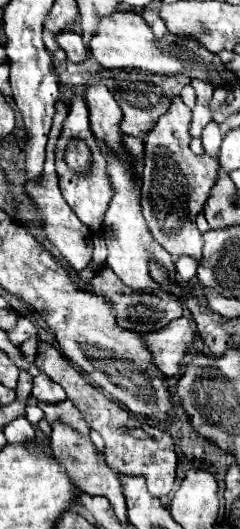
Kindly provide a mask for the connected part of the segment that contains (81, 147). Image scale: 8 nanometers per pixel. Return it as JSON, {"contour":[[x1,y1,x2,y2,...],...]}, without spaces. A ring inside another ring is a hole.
{"contour":[[72,139,66,147,66,165,74,173,88,173,92,169,92,153,88,145,80,139]]}

